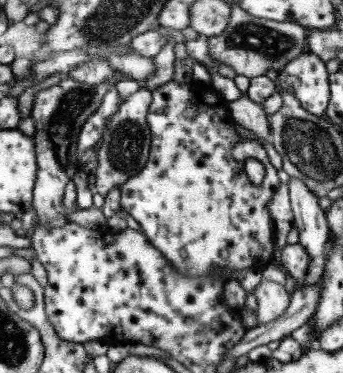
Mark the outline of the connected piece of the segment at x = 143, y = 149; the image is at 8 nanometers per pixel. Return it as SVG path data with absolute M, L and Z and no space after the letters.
M141 87L133 95L127 97L125 103L119 105L117 113L111 117L111 123L103 131L103 143L97 151L97 169L95 175L95 193L101 193L103 197L115 189L127 183L129 177L137 175L143 165L149 159L149 147L151 147L151 133L147 127L147 111L151 105L151 91Z

